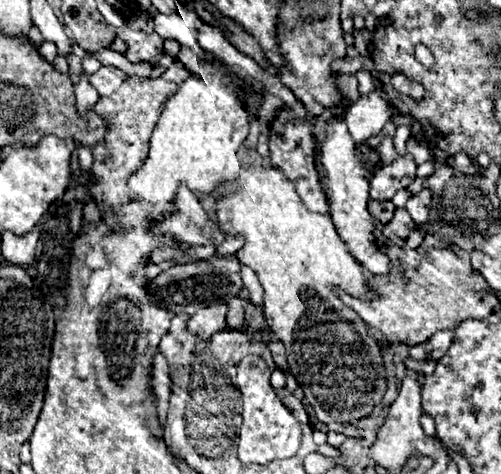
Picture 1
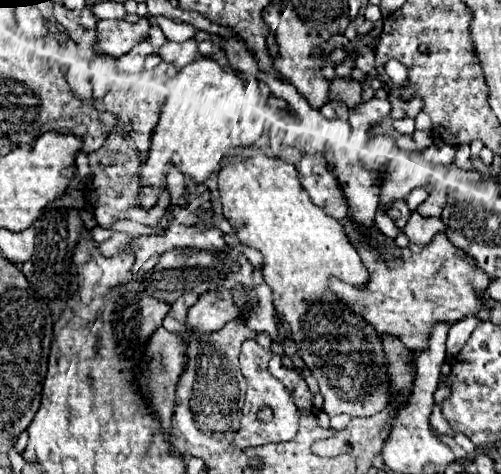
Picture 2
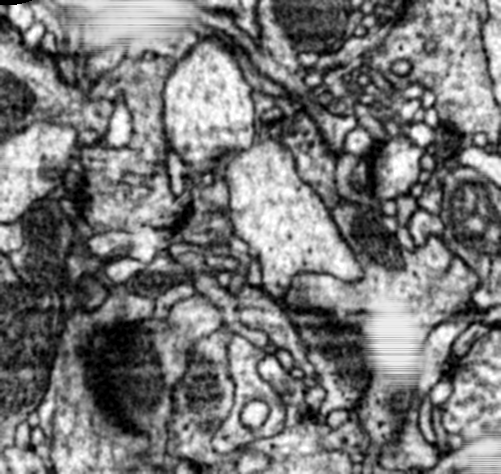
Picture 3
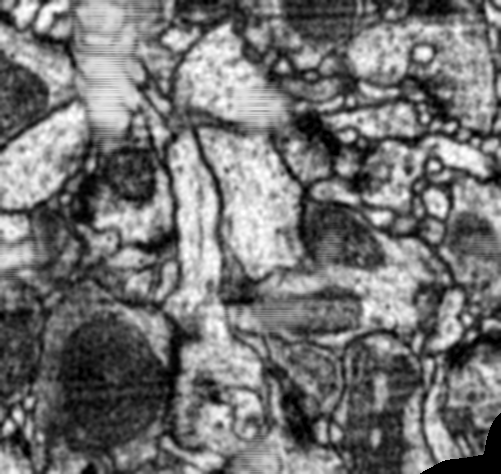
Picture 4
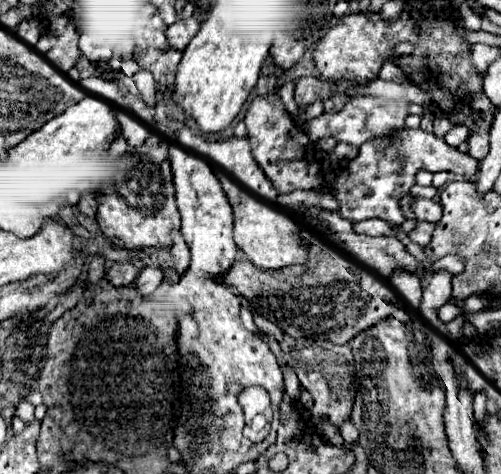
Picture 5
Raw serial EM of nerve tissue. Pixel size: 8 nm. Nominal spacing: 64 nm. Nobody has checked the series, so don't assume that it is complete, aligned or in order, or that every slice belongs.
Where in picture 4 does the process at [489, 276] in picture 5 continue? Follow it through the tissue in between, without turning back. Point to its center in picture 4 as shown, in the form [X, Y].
[498, 254]

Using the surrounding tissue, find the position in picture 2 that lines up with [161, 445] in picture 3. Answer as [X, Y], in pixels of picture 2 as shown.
[168, 439]

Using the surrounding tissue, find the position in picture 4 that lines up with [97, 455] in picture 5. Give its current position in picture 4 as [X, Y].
[84, 449]

